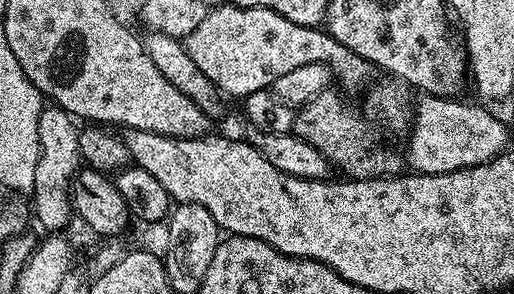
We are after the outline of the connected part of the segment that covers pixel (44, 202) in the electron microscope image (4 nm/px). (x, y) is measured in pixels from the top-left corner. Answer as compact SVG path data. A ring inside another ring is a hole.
M48 105L43 108L38 121L39 159L30 203L35 222L37 219L48 233L61 232L72 219L71 183L82 163L78 147L79 130L75 118L60 106Z

